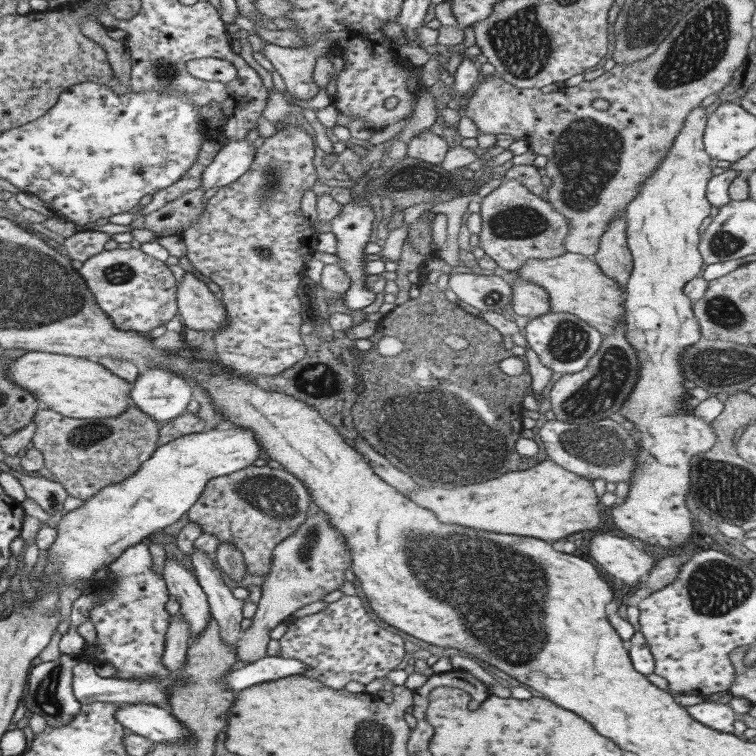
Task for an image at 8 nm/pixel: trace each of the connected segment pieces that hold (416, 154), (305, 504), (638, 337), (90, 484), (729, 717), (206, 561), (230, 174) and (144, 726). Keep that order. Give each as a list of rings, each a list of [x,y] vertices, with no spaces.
[[[425,131],[415,135],[408,142],[407,156],[430,164],[440,165],[452,142],[443,138],[443,136],[436,136],[432,132]]]
[[[250,466],[230,475],[218,476],[206,484],[198,501],[187,513],[189,522],[196,522],[203,533],[212,533],[218,537],[220,544],[234,544],[244,553],[244,564],[247,572],[258,576],[266,576],[272,567],[274,548],[293,534],[300,524],[308,519],[309,502],[306,486],[292,474],[270,466]]]
[[[698,105],[690,111],[680,133],[672,142],[662,163],[646,177],[638,189],[638,195],[626,205],[626,240],[630,249],[633,266],[626,284],[625,334],[628,343],[636,349],[640,361],[638,382],[618,412],[632,424],[632,430],[639,435],[639,455],[635,461],[642,466],[630,484],[630,492],[624,502],[618,502],[612,510],[612,518],[618,529],[632,538],[650,545],[670,546],[679,549],[688,543],[692,534],[692,518],[686,504],[686,492],[690,484],[692,460],[698,454],[705,453],[716,443],[716,434],[711,424],[696,416],[694,410],[684,406],[684,374],[680,366],[680,354],[686,347],[698,342],[701,336],[699,322],[692,310],[694,301],[684,292],[687,282],[702,275],[704,260],[698,250],[700,244],[700,226],[706,216],[710,216],[711,204],[706,198],[707,184],[714,175],[712,168],[715,160],[705,151],[703,135],[707,126],[706,107]]]
[[[136,405],[128,406],[128,410],[116,418],[68,418],[42,407],[34,412],[33,418],[36,432],[31,441],[42,451],[44,467],[70,497],[83,502],[138,473],[158,447],[160,425]]]
[[[704,701],[700,704],[687,706],[688,713],[694,720],[720,732],[734,732],[734,721],[737,714],[730,704],[722,704],[716,701]]]
[[[195,548],[190,558],[198,583],[206,593],[211,617],[218,621],[220,637],[226,643],[236,643],[242,638],[244,632],[240,627],[240,622],[243,619],[243,607],[246,600],[234,597],[208,553]]]
[[[248,138],[225,144],[204,170],[200,187],[206,187],[206,190],[213,186],[220,188],[238,180],[253,164],[256,151],[254,142]]]
[[[126,703],[114,712],[114,718],[133,734],[150,740],[153,744],[191,744],[190,730],[178,722],[176,716],[158,705]]]

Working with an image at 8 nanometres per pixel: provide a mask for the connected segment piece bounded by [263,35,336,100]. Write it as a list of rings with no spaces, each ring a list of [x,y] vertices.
[[[316,35],[316,41],[307,49],[294,49],[276,44],[266,44],[264,56],[282,76],[287,91],[300,100],[308,100],[320,92],[313,79],[316,60],[333,52],[334,38]]]

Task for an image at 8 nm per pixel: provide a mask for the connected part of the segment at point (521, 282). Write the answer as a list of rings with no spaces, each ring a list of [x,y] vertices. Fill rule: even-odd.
[[[522,277],[514,280],[511,304],[513,310],[520,317],[529,316],[534,318],[550,311],[548,291],[542,285],[522,279]]]

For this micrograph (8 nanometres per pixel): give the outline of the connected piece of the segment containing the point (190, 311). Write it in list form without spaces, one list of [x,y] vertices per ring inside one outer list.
[[[186,272],[182,281],[178,283],[176,300],[184,328],[206,332],[212,330],[216,334],[216,331],[220,331],[222,325],[226,325],[226,319],[230,317],[226,314],[227,310],[221,301],[220,295],[212,293],[208,289],[208,285],[200,281],[192,272]]]

